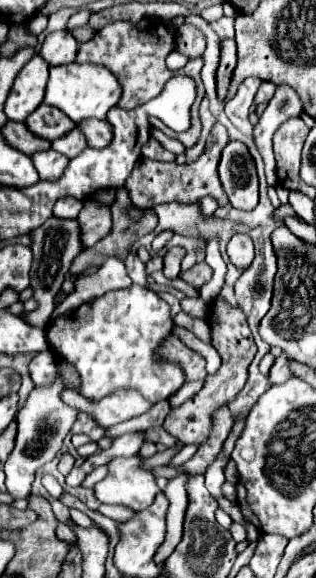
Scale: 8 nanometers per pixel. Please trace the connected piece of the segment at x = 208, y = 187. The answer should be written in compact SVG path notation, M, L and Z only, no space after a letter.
M214 126L212 138L206 142L206 148L204 152L194 160L194 162L188 162L188 164L178 164L178 162L152 162L152 160L146 160L142 158L130 178L126 180L126 188L130 192L130 198L136 206L144 208L144 206L158 206L158 204L164 204L164 202L182 202L182 204L196 204L198 200L202 200L204 196L212 196L214 200L218 200L218 206L226 206L228 204L228 198L222 190L222 184L218 180L218 162L220 162L220 152L222 148L228 144L228 132L226 128L222 126L222 134L218 130L218 126Z

